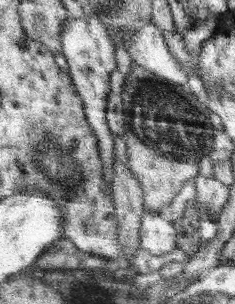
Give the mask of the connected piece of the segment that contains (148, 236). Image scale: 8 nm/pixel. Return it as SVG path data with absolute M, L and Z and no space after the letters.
M146 212L141 218L139 238L140 248L153 256L161 256L178 249L174 223L165 214L157 216Z

